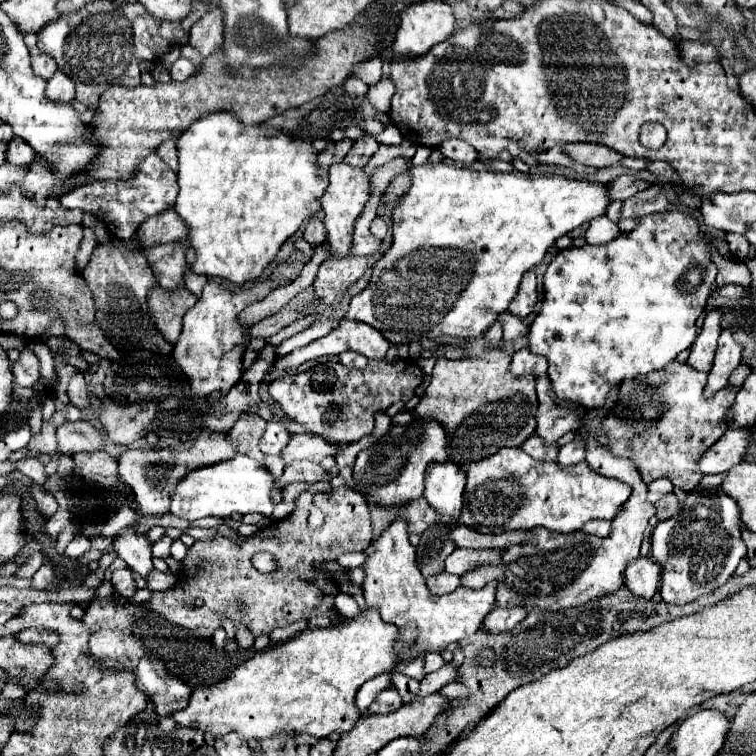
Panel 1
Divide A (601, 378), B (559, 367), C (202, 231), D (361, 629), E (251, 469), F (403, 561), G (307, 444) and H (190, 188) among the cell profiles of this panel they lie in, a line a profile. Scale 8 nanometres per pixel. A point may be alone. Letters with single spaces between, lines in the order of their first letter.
A B
C H
D
E
F
G

